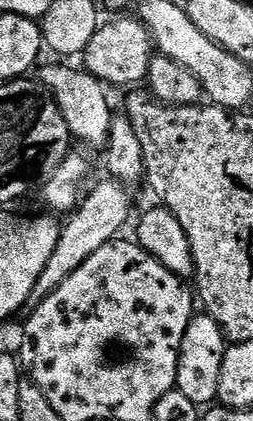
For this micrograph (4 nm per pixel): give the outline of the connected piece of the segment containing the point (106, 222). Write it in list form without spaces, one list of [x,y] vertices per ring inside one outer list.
[[[105,181],[100,183],[91,194],[89,191],[79,201],[73,213],[67,217],[71,218],[62,226],[60,240],[56,240],[56,249],[48,259],[48,264],[44,264],[44,272],[40,272],[30,298],[26,301],[27,311],[34,310],[44,300],[48,300],[48,296],[52,296],[52,292],[56,292],[56,288],[60,288],[60,284],[64,284],[64,280],[68,280],[68,276],[72,276],[72,272],[76,272],[76,268],[80,268],[80,264],[84,264],[84,260],[92,256],[92,252],[104,248],[104,244],[115,241],[121,235],[118,233],[125,228],[126,221],[130,218],[130,194],[126,191],[129,189],[123,183]]]

